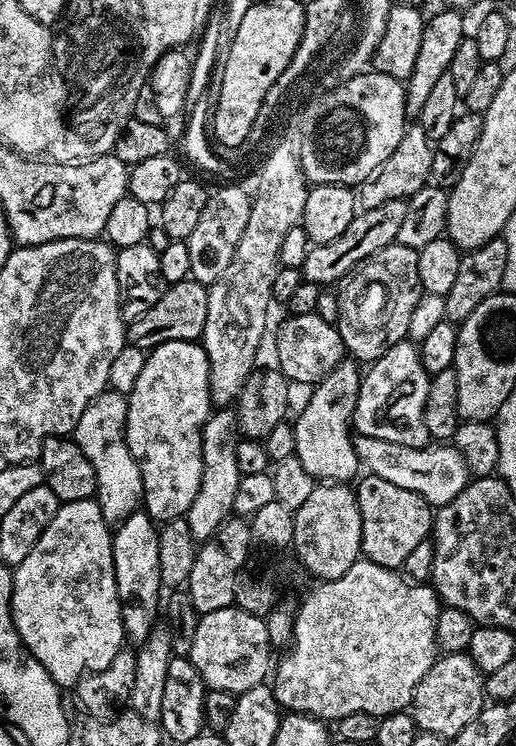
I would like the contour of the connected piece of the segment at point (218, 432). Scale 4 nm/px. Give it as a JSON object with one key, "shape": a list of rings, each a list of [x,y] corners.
{"shape":[[[217,407],[204,423],[202,486],[198,488],[198,494],[194,496],[194,502],[190,502],[190,510],[186,514],[190,534],[194,534],[198,542],[210,539],[233,515],[232,507],[234,498],[238,495],[238,482],[241,478],[236,453],[237,436],[235,407]]]}

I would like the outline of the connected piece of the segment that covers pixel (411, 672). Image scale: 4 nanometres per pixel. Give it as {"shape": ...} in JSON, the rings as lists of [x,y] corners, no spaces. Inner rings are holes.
{"shape":[[[363,558],[356,560],[354,566],[350,566],[350,570],[346,570],[346,574],[342,574],[342,578],[326,580],[317,583],[315,586],[317,588],[308,597],[305,598],[304,596],[299,601],[290,647],[283,653],[285,656],[281,660],[279,657],[274,668],[274,680],[276,676],[274,691],[277,705],[290,712],[301,712],[307,716],[316,716],[319,720],[325,722],[338,722],[342,718],[346,718],[346,714],[358,714],[359,712],[374,714],[379,718],[389,716],[391,712],[405,711],[412,703],[416,687],[422,682],[422,678],[430,670],[433,662],[438,659],[436,627],[438,626],[442,601],[437,596],[435,588],[432,587],[431,583],[413,584],[407,576],[401,574],[397,569],[378,566],[374,562]]]}

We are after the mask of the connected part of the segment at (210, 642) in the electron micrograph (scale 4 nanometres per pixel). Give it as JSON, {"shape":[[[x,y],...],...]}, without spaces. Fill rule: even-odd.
{"shape":[[[235,606],[205,612],[194,630],[194,642],[187,657],[204,679],[205,689],[239,694],[269,679],[274,664],[274,649],[267,633],[265,617],[255,616]]]}

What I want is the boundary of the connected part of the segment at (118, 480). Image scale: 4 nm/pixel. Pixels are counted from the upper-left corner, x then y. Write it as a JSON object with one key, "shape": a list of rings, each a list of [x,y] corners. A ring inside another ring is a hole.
{"shape":[[[106,390],[94,398],[82,410],[78,426],[74,433],[76,445],[90,458],[96,475],[95,501],[99,504],[105,520],[119,522],[125,520],[131,512],[141,507],[144,498],[144,483],[140,473],[140,464],[128,445],[126,430],[126,410],[128,398],[125,393]]]}

